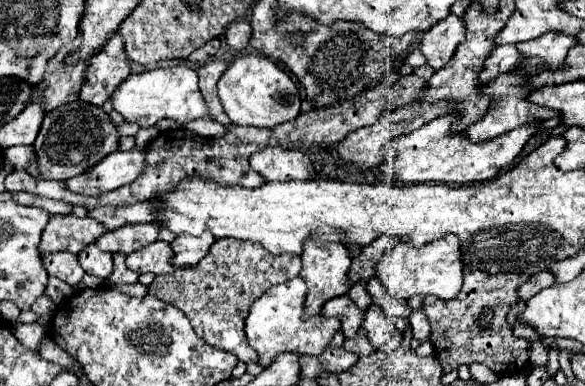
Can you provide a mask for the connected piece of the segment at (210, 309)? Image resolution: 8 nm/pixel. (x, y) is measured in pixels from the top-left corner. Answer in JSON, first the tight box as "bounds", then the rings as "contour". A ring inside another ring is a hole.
{"bounds":[148,238,300,362],"contour":[[[222,238],[210,246],[210,252],[194,270],[174,270],[166,276],[156,276],[148,286],[148,294],[180,308],[192,322],[196,334],[214,348],[232,352],[242,362],[256,362],[244,336],[244,320],[256,298],[268,288],[282,284],[300,272],[300,256],[280,254],[278,258],[266,254],[254,242],[238,242],[236,238]]]}

